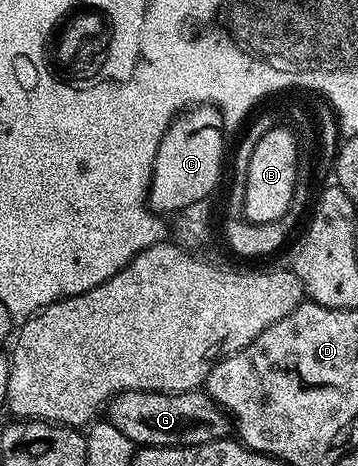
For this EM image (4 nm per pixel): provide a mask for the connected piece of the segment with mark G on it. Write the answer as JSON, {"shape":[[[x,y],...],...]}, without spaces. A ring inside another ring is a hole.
{"shape":[[[204,390],[193,392],[122,392],[108,405],[108,422],[135,446],[191,448],[231,435],[232,420]],[[110,412],[110,416],[109,416]]]}

